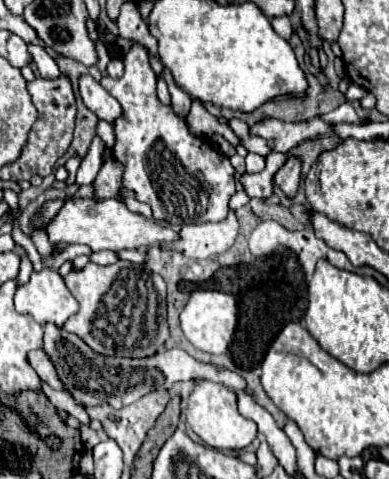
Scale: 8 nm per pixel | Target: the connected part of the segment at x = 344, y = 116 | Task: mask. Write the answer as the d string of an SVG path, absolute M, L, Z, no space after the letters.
M349 103L342 104L334 111L324 114L320 118L330 123L340 123L340 122L345 122L349 124L359 123L359 117L355 109Z

